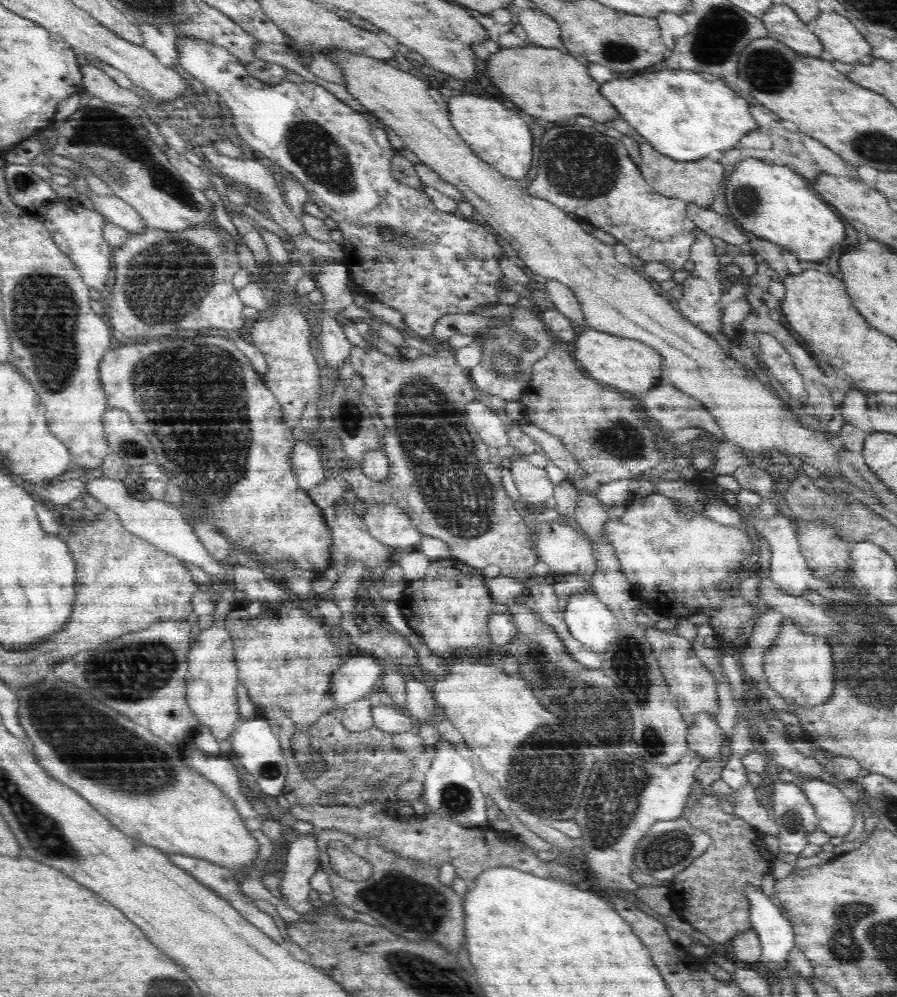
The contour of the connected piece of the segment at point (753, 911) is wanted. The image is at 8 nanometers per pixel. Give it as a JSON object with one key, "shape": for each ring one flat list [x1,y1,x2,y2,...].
{"shape":[[748,888,744,894,750,904,748,913,752,928,761,942,761,962,766,964,766,970,779,980,788,954,795,947,793,928,764,892]]}

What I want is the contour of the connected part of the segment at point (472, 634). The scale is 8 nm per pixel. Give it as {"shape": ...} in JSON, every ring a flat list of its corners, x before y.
{"shape":[[454,558,431,561,421,579,408,582,397,601,408,627,424,640,436,656,448,656,468,648,491,648,487,629,488,618,494,613,487,579,480,569]]}

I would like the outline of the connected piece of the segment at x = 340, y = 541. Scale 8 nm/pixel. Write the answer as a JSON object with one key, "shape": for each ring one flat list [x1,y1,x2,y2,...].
{"shape":[[353,505,323,510,323,517,332,537,331,561,347,565,348,560,357,560,367,570,384,562,392,547,382,544,369,532,363,517,356,515]]}

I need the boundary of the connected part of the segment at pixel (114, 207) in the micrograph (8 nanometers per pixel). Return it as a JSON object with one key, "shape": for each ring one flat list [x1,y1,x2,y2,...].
{"shape":[[92,191,94,208,112,224,127,230,129,234,142,234,148,225,127,203,117,196,97,195]]}

